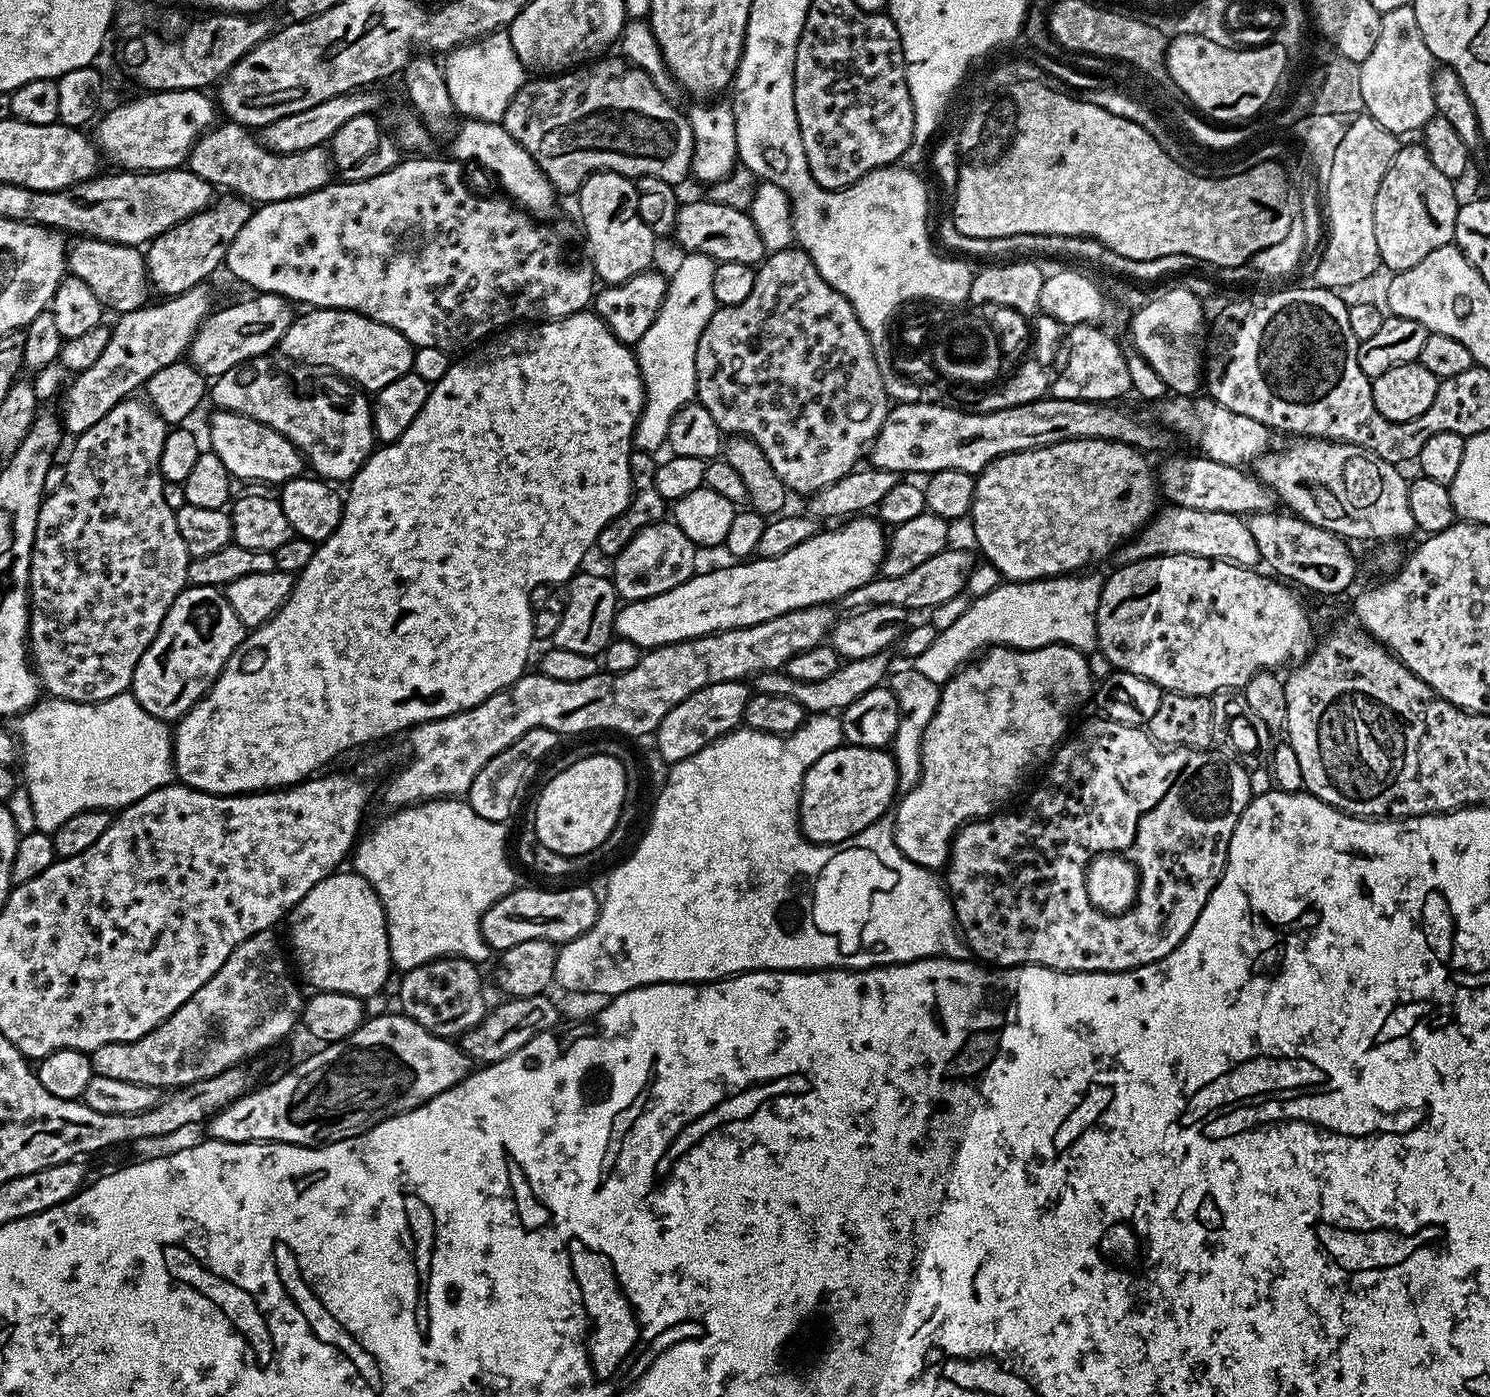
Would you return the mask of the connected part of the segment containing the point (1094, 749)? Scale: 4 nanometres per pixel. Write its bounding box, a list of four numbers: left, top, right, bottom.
[946,714,1252,972]

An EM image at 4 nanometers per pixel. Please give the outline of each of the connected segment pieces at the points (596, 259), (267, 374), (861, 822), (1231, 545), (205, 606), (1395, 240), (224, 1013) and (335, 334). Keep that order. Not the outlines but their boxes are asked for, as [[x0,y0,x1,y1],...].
[[578,172,658,284],[210,356,377,482],[800,744,898,844],[1113,507,1261,568],[130,586,246,722],[1374,143,1460,273],[91,930,305,1090],[278,308,414,394]]

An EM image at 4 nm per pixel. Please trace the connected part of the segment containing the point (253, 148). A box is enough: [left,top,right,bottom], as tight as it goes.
[186,123,334,205]

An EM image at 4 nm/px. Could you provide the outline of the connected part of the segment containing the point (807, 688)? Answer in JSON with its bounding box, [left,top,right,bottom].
[754,652,890,714]

